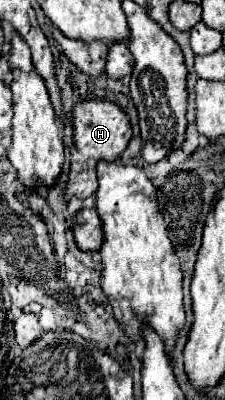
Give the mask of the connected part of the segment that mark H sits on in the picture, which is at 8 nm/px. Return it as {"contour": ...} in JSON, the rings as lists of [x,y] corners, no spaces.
{"contour":[[[88,100],[80,102],[72,110],[74,116],[74,150],[70,154],[70,178],[64,194],[76,198],[88,198],[98,190],[96,180],[96,164],[98,162],[114,162],[132,138],[132,128],[128,116],[108,100]]]}

